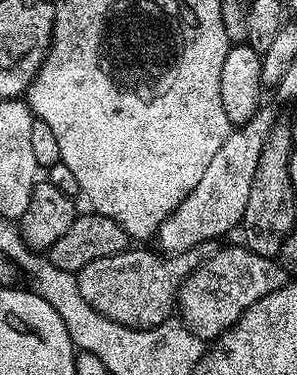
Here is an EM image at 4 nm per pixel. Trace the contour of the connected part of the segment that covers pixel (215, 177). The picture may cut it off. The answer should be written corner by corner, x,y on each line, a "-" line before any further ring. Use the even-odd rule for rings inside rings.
260,108
253,116
253,120
232,129
225,144
221,144
221,148
213,155
209,168
205,168
205,173
201,176
201,181
197,183
197,188
193,188
193,192
189,192
189,196
185,196
185,200
181,200
177,209
159,225
157,239
159,238
160,251
167,254
180,254
197,244
222,239
222,234
229,233
234,226
236,229
242,223
245,204
249,204
249,191
253,189
253,176
257,176
257,162
261,160
261,152
265,148
269,132
276,125
277,118
274,112
267,108

